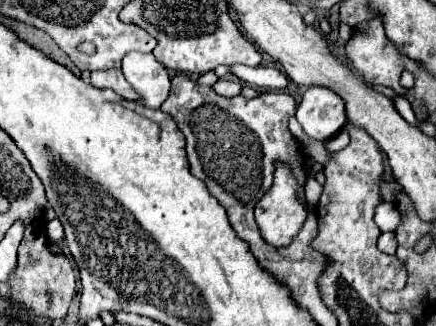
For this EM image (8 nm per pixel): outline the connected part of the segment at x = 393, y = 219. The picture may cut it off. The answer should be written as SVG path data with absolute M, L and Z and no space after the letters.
M381 202L375 208L375 224L379 226L381 232L395 232L395 228L401 222L401 214L397 212L397 208L391 202Z

